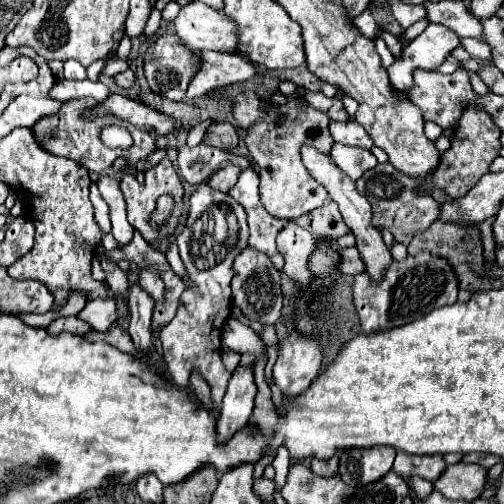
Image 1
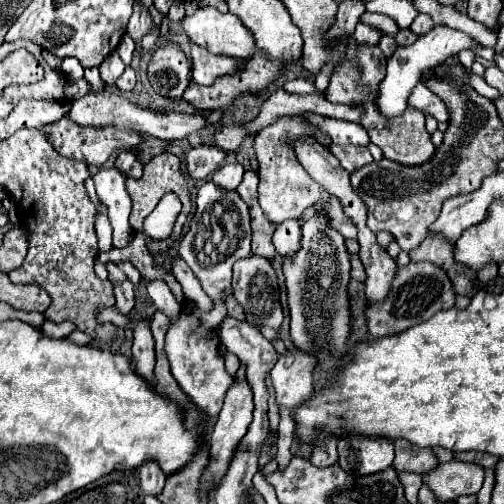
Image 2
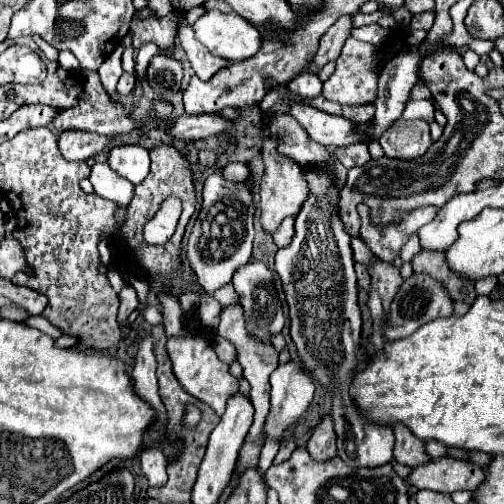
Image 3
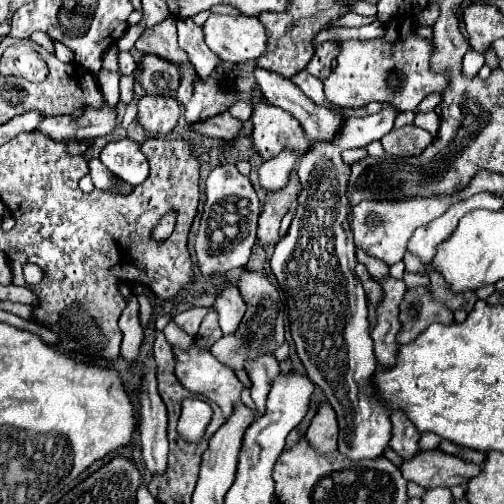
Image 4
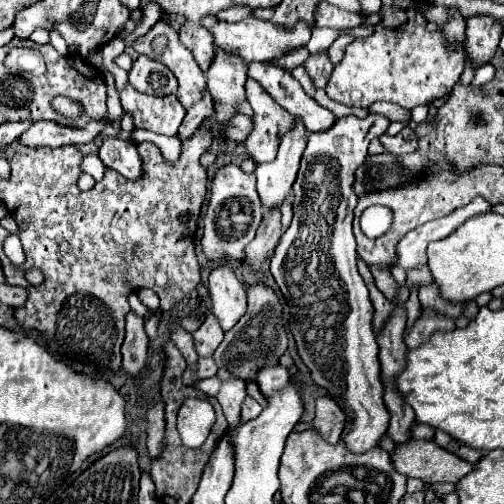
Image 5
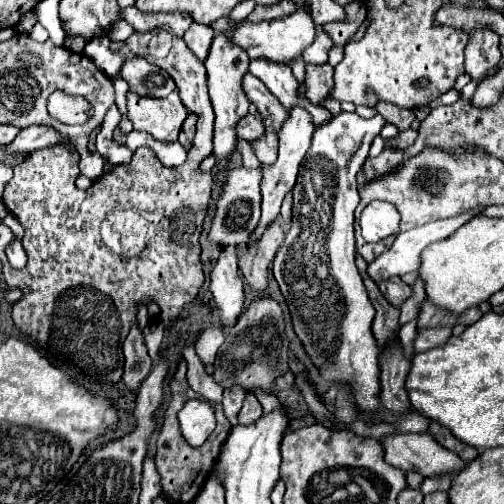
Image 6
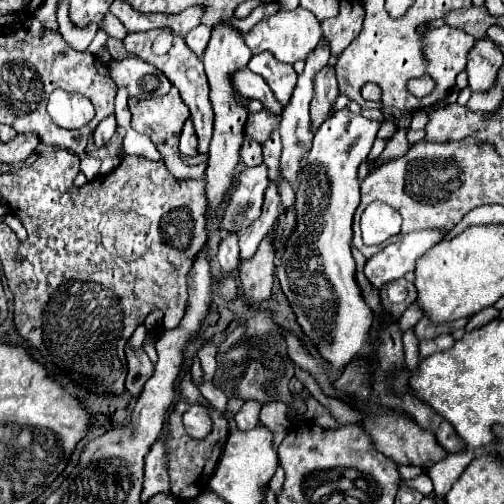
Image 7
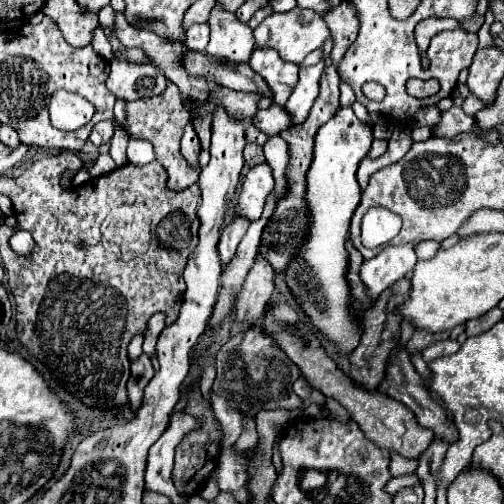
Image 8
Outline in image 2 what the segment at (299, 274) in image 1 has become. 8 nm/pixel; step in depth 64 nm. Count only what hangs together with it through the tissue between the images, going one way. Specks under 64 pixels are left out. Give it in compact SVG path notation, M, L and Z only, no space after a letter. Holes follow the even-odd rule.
M284 220L272 236L272 244L280 256L296 252L298 240L300 240L300 222L298 220Z

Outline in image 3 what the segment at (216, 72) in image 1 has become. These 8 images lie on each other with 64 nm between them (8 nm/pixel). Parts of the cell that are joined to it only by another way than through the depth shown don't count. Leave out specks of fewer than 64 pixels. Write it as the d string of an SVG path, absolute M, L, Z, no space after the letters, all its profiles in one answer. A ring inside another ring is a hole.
M186 18L180 20L178 24L178 40L196 72L196 76L200 80L210 80L220 68L224 68L228 62L226 60L220 60L216 56L212 56L194 36L194 28L188 24Z

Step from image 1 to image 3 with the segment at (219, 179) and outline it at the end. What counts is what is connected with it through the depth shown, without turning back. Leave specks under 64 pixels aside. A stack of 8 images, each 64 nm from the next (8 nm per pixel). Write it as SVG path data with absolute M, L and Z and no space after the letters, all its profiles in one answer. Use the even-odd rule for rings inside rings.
M232 162L232 164L224 166L224 174L228 180L248 180L250 170L248 170L248 164L244 164L244 162Z

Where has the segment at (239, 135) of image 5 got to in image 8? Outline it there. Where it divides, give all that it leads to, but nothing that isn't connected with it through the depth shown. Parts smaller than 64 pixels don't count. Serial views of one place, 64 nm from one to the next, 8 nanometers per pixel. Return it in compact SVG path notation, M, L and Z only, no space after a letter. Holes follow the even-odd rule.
M272 104L270 108L266 110L260 110L254 120L252 120L262 132L266 132L268 136L276 136L280 134L282 130L290 128L292 126L292 116L278 104Z

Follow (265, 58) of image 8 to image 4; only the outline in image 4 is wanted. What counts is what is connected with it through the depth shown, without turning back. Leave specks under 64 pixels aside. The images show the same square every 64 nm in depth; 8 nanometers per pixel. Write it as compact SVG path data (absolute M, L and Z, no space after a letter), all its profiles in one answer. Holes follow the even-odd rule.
M256 66L256 68L254 68L254 78L256 78L258 86L262 88L262 92L264 92L266 100L268 100L270 104L280 106L282 110L288 110L288 112L300 122L300 126L304 128L304 134L308 136L308 140L326 140L326 138L332 136L332 132L336 132L336 128L340 128L340 124L344 122L344 116L334 114L334 112L330 112L328 108L314 104L290 78L284 78L284 76L280 76L278 72L270 72L270 70L266 70L266 68Z

